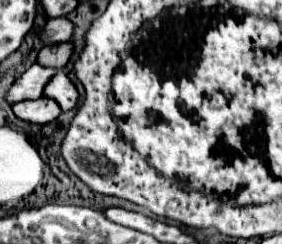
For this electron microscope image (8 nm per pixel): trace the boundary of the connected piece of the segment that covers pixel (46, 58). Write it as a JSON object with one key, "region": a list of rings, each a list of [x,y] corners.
{"region":[[[66,42],[66,44],[54,44],[54,46],[44,46],[38,54],[38,64],[42,66],[54,66],[54,68],[64,68],[70,58],[74,54],[74,44]]]}

